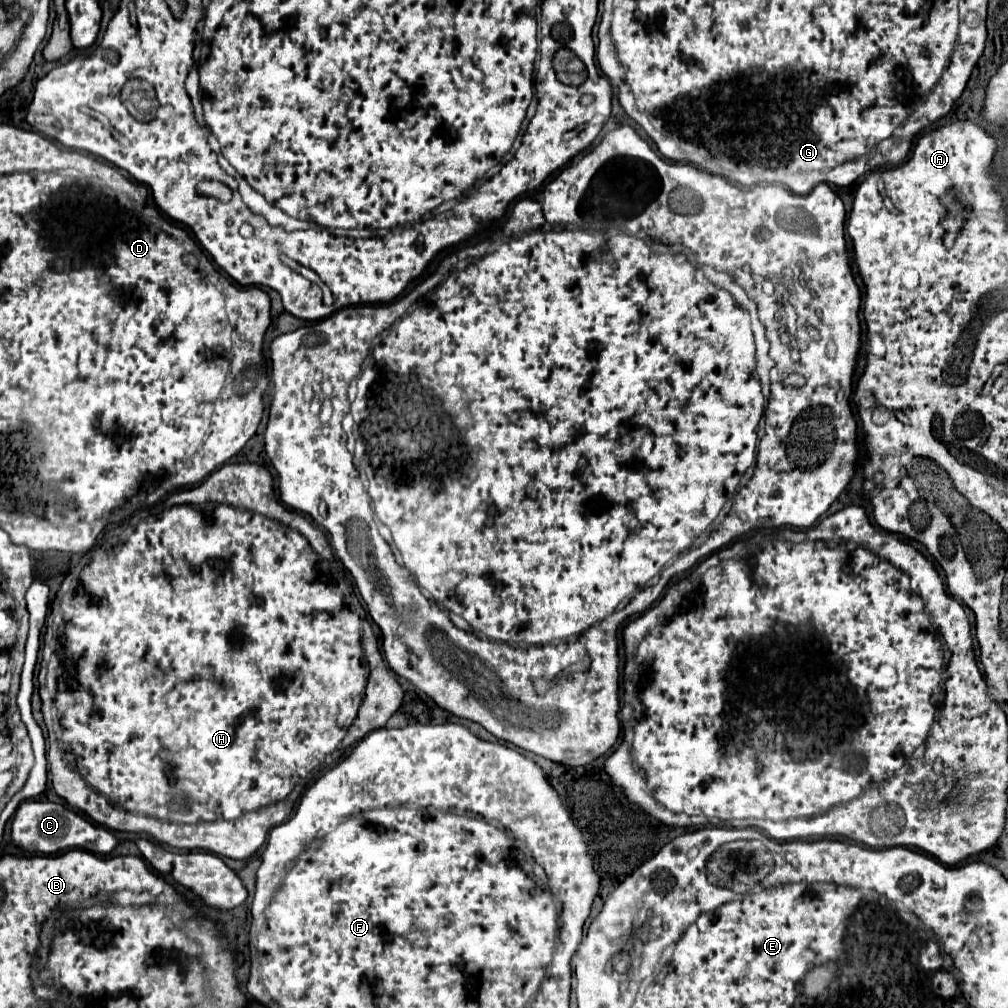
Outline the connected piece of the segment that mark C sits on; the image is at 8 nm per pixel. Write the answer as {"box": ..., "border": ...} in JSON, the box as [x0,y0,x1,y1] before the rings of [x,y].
{"box":[11,801,117,855],"border":[[[23,801],[13,819],[11,841],[25,851],[45,853],[45,855],[67,851],[71,847],[83,847],[91,853],[105,855],[111,853],[117,845],[117,837],[109,829],[87,821],[83,815],[61,803],[51,803],[51,801]]]}

